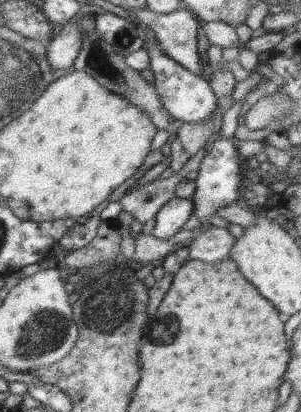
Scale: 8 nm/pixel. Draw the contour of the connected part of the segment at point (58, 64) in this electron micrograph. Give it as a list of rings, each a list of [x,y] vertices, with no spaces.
[[[67,22],[59,34],[47,44],[46,59],[51,69],[63,70],[74,66],[82,45],[82,32],[75,22]]]

